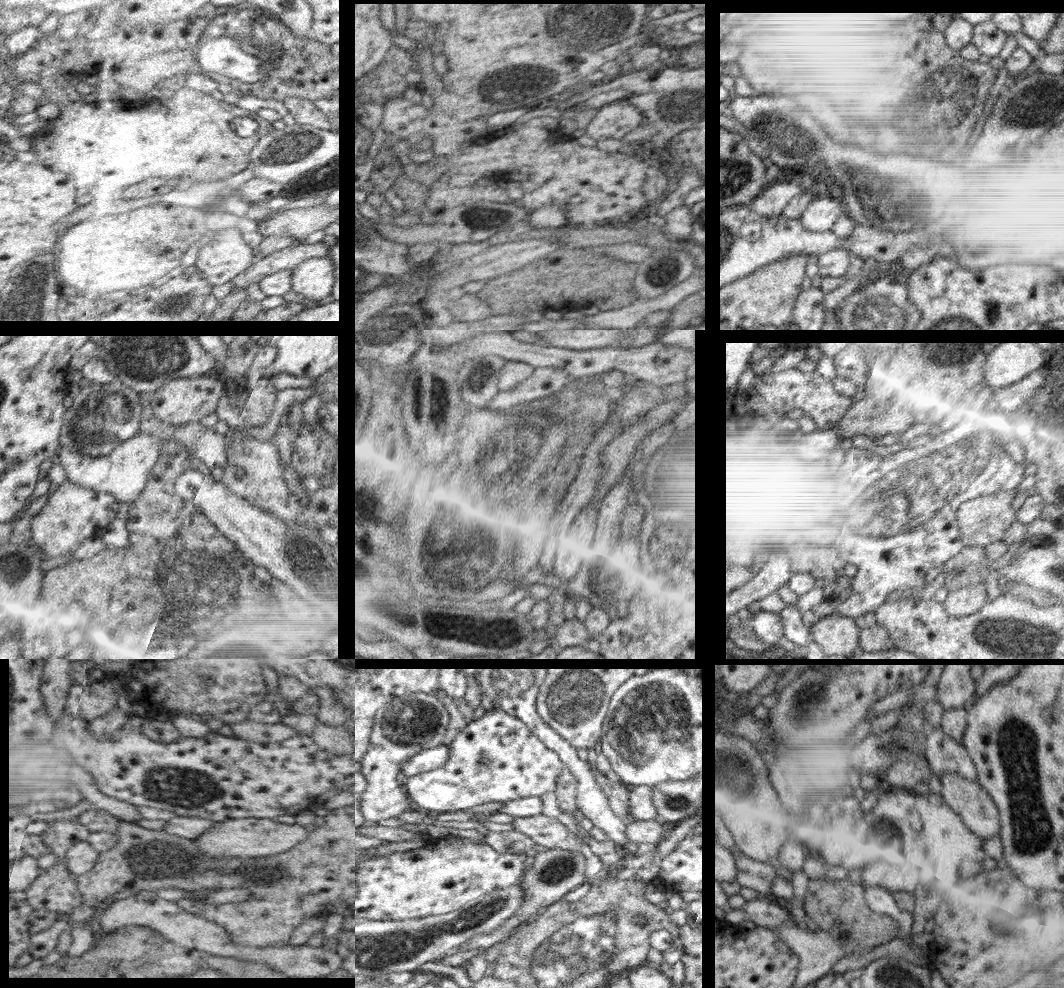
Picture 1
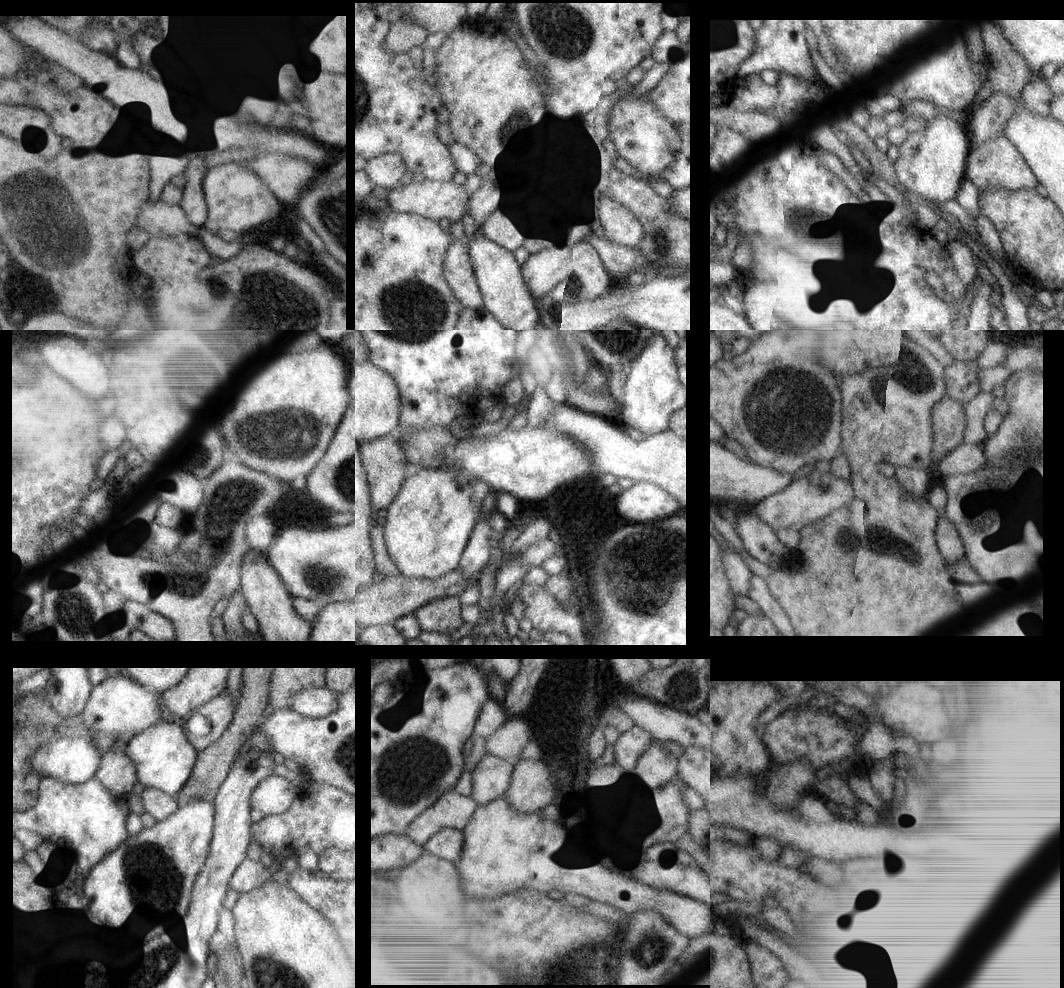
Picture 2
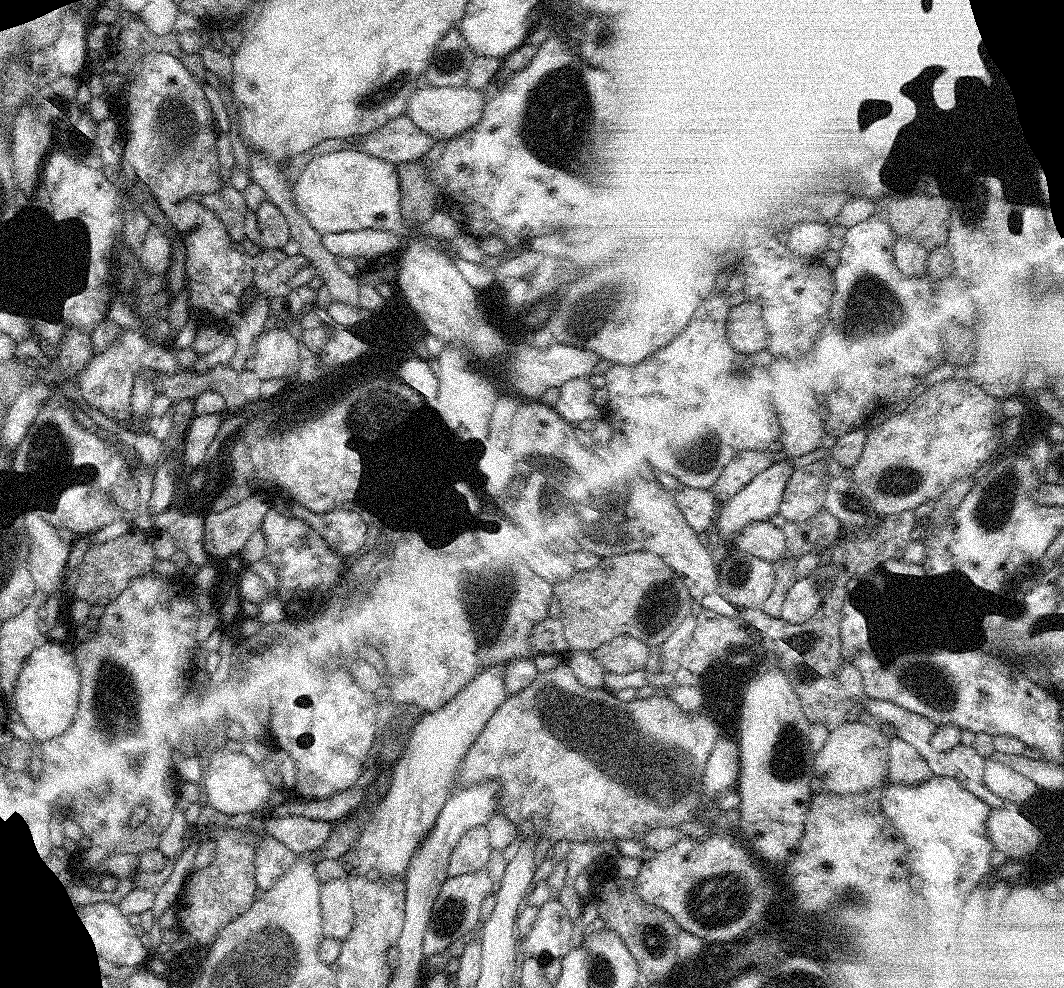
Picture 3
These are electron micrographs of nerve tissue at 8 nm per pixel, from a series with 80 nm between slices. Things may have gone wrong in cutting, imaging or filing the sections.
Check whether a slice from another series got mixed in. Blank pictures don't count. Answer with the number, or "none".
1

